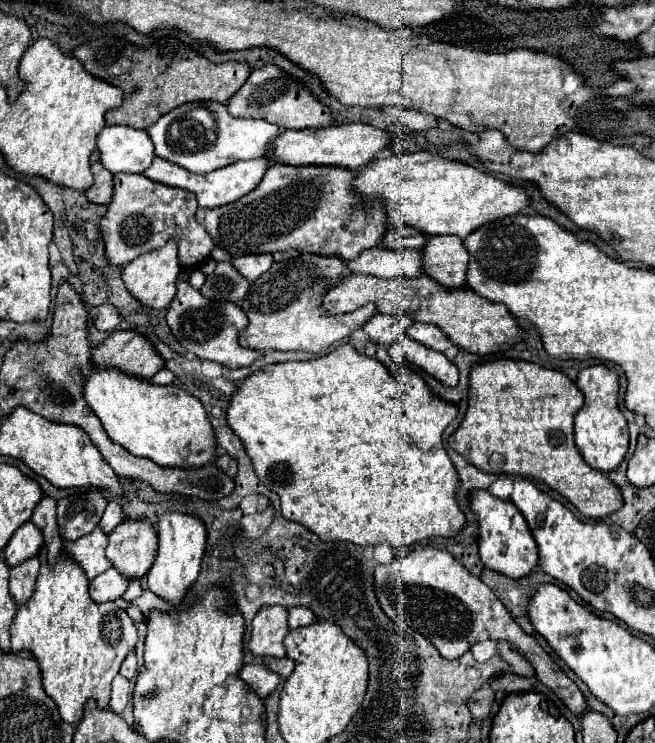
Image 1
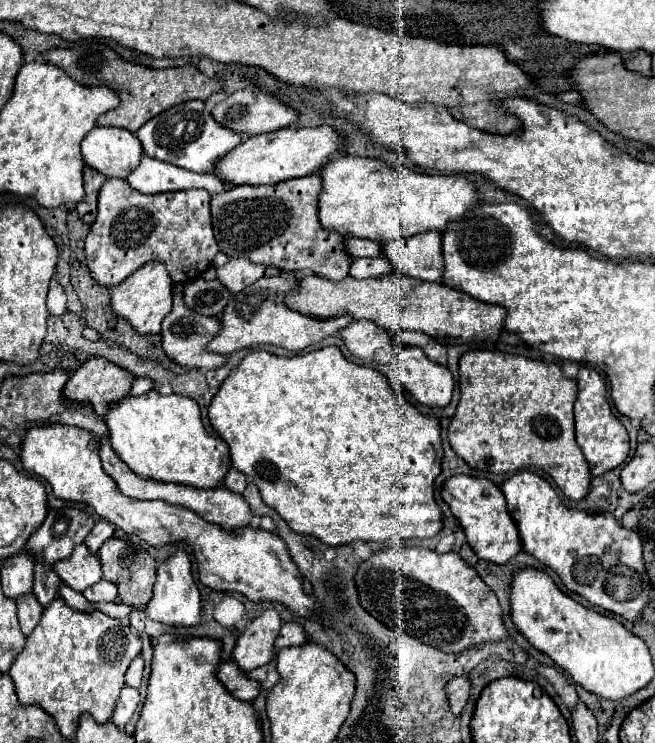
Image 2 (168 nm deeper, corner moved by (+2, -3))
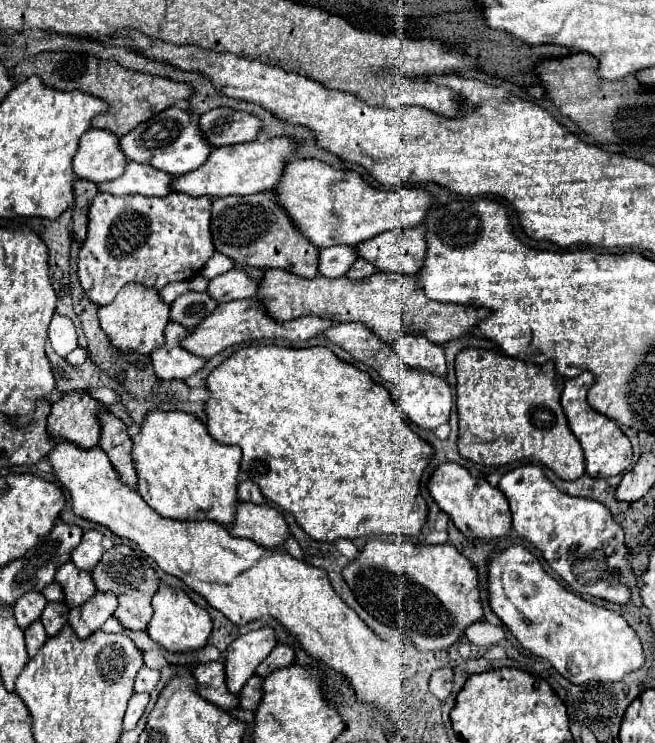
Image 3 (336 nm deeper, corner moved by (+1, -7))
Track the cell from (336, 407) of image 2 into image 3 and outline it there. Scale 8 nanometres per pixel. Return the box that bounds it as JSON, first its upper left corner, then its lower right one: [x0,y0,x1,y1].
[205,346,435,542]

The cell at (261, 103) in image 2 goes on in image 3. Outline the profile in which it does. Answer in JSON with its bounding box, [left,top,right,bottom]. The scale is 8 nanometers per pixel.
[199,108,263,146]

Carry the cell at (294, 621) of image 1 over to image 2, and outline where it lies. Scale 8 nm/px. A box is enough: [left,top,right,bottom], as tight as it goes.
[274,622,306,656]

